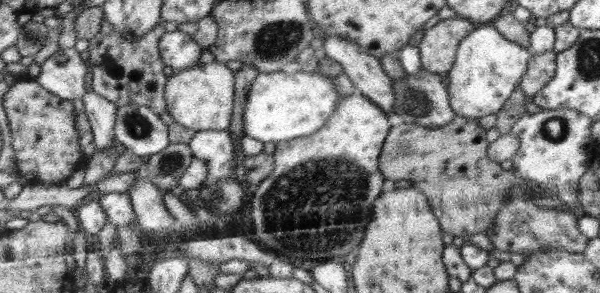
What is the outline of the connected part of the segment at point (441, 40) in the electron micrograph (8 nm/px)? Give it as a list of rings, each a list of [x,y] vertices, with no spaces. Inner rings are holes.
[[[451,17],[444,20],[438,20],[426,27],[426,31],[418,45],[420,51],[420,61],[422,69],[433,72],[435,74],[442,75],[452,69],[455,65],[456,53],[459,49],[460,42],[465,37],[468,37],[473,30],[477,28],[477,25],[481,23],[471,23],[472,20],[467,21],[467,18],[463,17]]]

